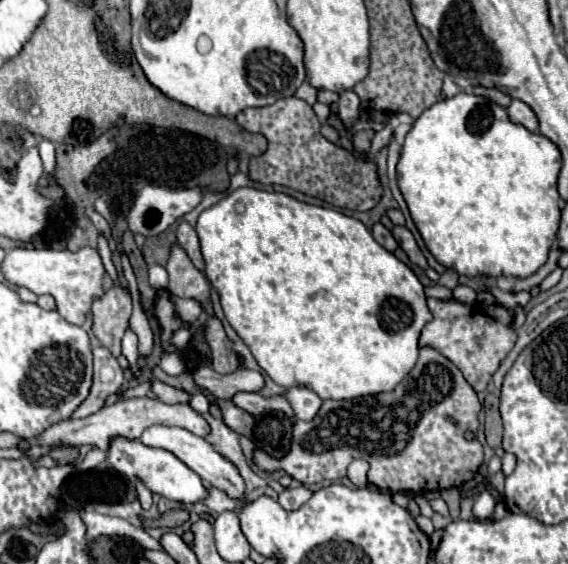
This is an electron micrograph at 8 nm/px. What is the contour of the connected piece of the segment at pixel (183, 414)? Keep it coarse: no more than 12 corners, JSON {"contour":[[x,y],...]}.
{"contour":[[127,398],[83,420],[61,420],[21,440],[27,458],[55,446],[97,446],[139,440],[151,424],[197,436],[209,424],[189,404]]}

